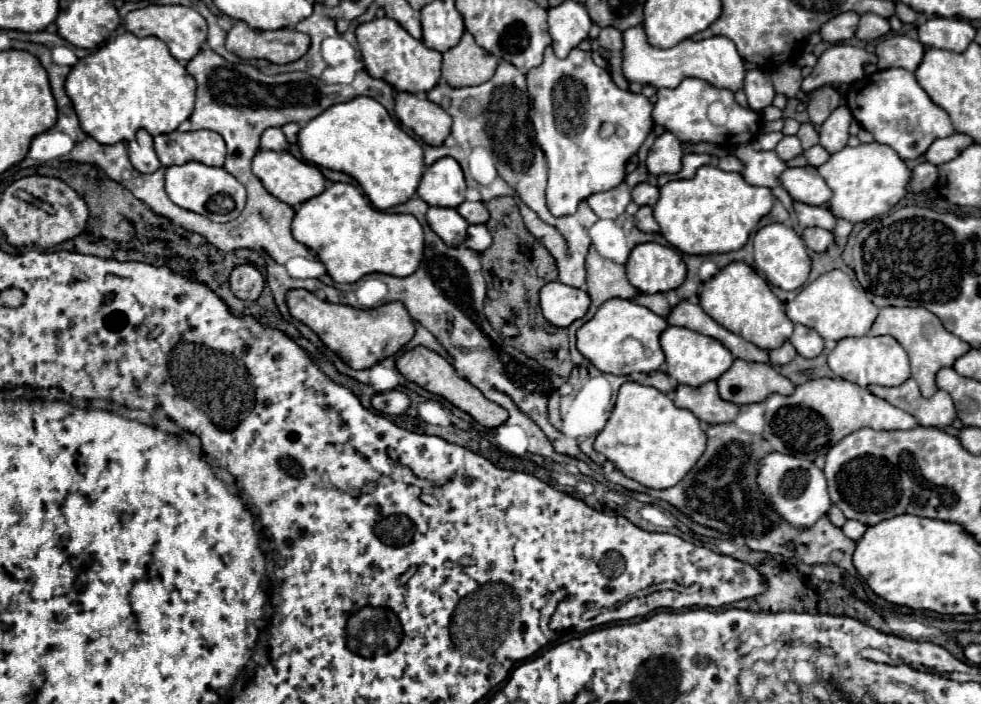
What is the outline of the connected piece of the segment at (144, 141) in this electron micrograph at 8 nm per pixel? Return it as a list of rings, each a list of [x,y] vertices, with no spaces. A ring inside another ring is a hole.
[[[139,129],[135,139],[129,143],[129,159],[141,173],[153,173],[161,167],[153,149],[153,137],[145,129]]]

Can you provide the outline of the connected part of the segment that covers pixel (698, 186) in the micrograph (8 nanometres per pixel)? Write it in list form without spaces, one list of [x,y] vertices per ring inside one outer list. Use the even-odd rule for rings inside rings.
[[[713,165],[699,167],[693,179],[669,181],[653,207],[659,232],[673,247],[689,255],[727,253],[741,249],[761,217],[771,211],[773,193],[767,187],[749,185],[741,173],[727,173]]]

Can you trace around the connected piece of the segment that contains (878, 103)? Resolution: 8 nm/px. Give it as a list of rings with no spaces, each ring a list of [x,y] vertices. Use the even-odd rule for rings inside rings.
[[[885,69],[855,81],[847,91],[847,107],[863,129],[873,133],[877,143],[889,145],[903,161],[921,157],[935,139],[955,133],[949,115],[931,101],[915,75],[907,69]]]

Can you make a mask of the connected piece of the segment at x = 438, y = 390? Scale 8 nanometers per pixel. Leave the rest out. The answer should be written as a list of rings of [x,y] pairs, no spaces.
[[[415,347],[415,349],[407,351],[407,353],[397,361],[397,369],[399,369],[399,373],[401,373],[407,381],[417,383],[419,387],[427,389],[427,391],[433,393],[433,395],[445,397],[449,403],[453,403],[455,407],[459,407],[459,409],[463,409],[465,413],[469,413],[469,415],[471,415],[477,423],[481,423],[483,427],[495,429],[495,427],[503,425],[503,423],[507,421],[507,417],[509,417],[509,413],[507,413],[503,407],[499,407],[497,403],[489,401],[489,399],[487,399],[475,385],[471,385],[467,379],[461,379],[461,377],[455,373],[453,365],[451,365],[445,357],[441,357],[439,353],[435,353],[435,351],[429,351],[429,349],[425,349],[425,347]]]

